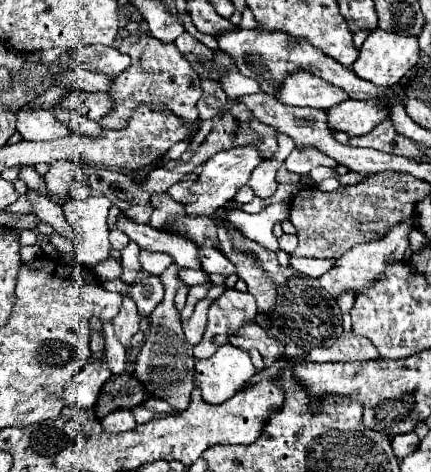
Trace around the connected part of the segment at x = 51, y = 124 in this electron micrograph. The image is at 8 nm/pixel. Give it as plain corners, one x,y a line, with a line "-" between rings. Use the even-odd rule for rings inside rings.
19,109
17,117
17,131
27,141
53,141
73,133
69,125
61,123
51,111

